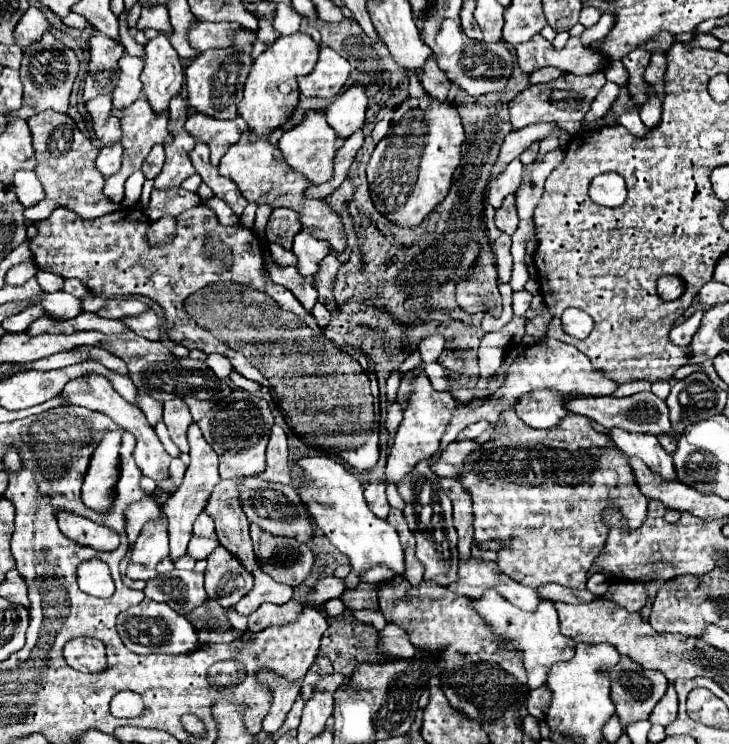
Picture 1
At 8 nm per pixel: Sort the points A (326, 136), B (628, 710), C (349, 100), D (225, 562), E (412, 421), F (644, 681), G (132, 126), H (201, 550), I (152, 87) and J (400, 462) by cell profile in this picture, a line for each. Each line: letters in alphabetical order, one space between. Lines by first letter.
A
B F
C
D
E J
G
H
I

